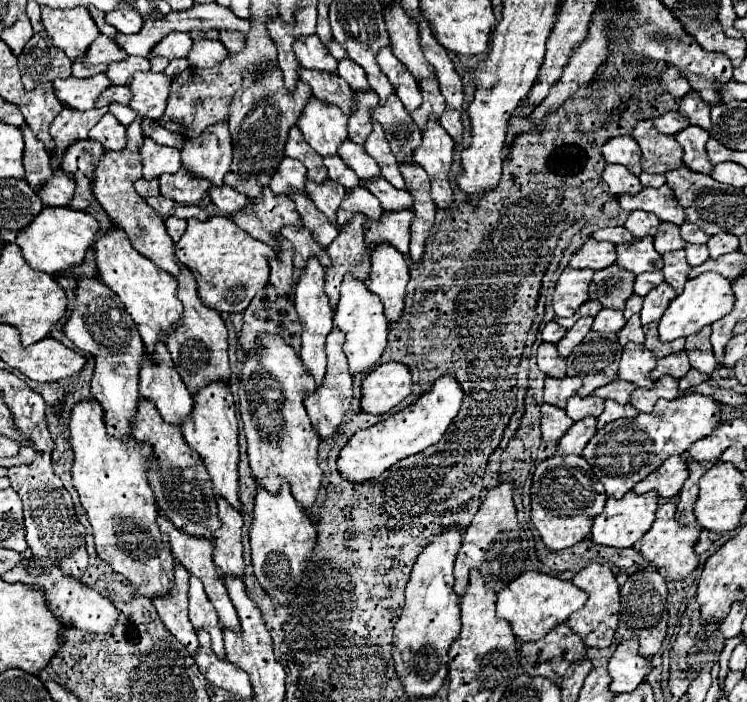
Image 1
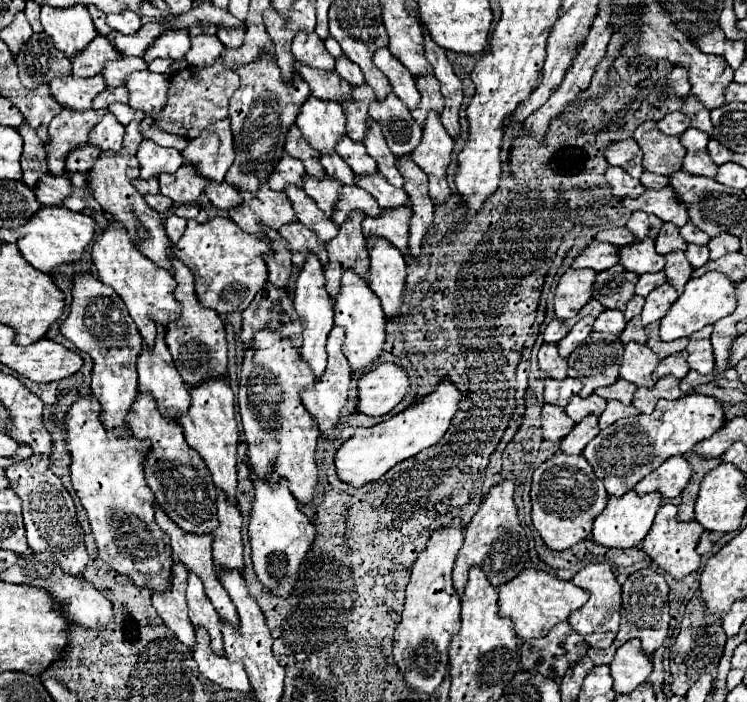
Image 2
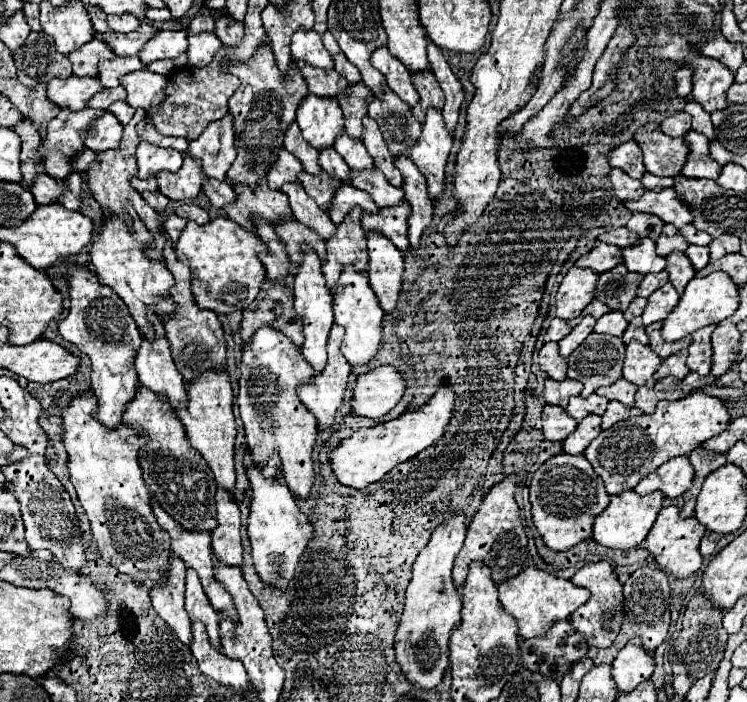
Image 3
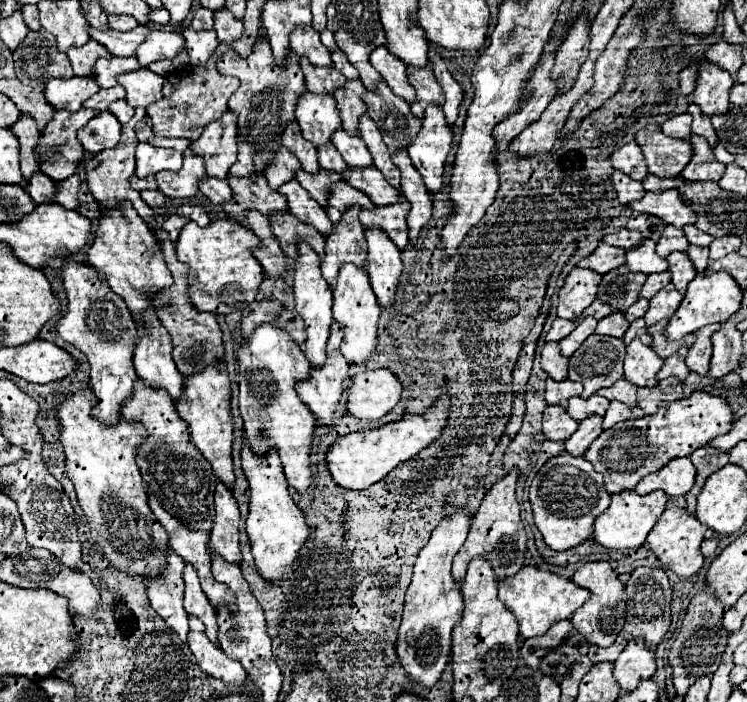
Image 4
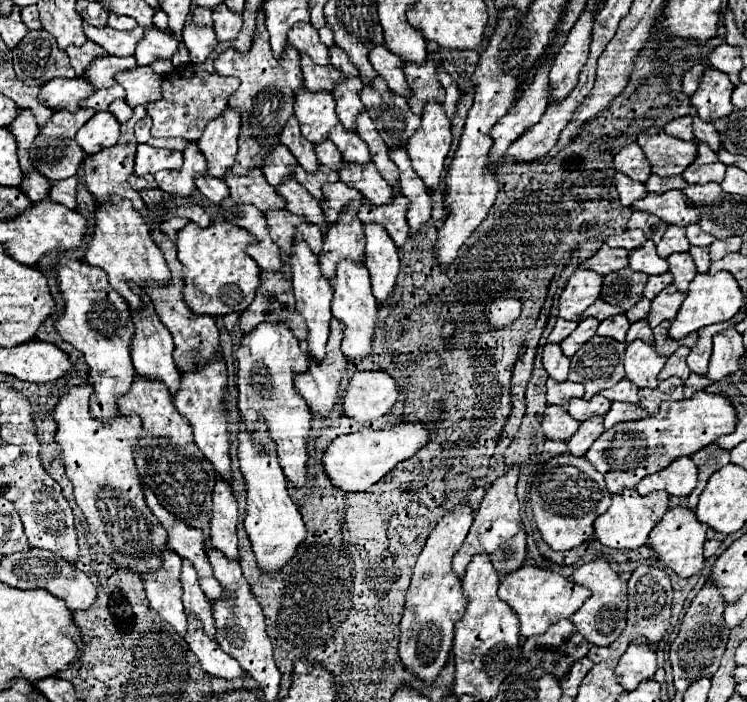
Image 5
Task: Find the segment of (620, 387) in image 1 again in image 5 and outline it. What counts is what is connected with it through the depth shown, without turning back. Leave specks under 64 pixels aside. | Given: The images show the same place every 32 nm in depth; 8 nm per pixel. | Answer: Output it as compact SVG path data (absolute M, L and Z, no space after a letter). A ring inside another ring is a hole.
M620 380L618 384L614 384L612 388L606 388L604 392L600 392L604 398L608 400L620 400L620 402L628 402L628 404L638 404L638 386L632 384L630 380Z

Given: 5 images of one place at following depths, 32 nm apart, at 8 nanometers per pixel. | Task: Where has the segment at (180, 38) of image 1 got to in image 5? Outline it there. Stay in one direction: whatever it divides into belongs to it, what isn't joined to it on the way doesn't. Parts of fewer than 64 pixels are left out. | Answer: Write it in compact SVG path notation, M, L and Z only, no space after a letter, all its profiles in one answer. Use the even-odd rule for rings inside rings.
M150 28L146 30L146 36L142 42L138 42L136 46L136 62L140 66L148 66L156 60L164 60L174 56L174 52L178 50L180 40L170 36L168 30L158 30L158 28Z

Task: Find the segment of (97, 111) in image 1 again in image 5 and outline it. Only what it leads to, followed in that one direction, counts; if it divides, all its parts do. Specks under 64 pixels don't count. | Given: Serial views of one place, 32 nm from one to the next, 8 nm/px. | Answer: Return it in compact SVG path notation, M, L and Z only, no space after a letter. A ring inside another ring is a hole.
M80 108L78 112L54 112L52 118L46 122L46 126L40 130L40 134L36 136L36 142L32 146L32 160L34 166L40 174L44 174L48 180L64 180L70 178L78 172L82 160L84 160L84 150L78 146L76 142L76 132L94 116L96 112L88 110L88 108Z

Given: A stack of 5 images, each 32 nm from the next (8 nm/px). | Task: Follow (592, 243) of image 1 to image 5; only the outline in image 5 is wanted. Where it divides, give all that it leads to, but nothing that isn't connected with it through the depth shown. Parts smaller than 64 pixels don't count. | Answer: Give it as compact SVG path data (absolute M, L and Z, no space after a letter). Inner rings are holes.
M602 244L602 248L588 260L580 262L580 268L586 268L586 270L594 270L602 276L614 272L614 270L620 270L628 266L628 250L622 250L622 248L610 248L608 244Z

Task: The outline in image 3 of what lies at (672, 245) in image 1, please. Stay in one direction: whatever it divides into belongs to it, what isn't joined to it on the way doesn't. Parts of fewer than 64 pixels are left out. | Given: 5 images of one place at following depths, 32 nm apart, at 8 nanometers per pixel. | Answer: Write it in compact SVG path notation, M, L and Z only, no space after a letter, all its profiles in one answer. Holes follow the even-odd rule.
M666 224L666 226L662 228L660 238L656 240L656 252L658 252L660 256L668 256L668 254L674 252L674 250L684 252L686 248L688 248L688 242L686 242L684 236L680 234L680 230L678 230L676 226L672 226L672 224Z

